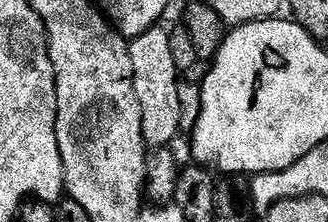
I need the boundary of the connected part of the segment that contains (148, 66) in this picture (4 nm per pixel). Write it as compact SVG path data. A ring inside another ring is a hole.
M162 27L144 31L144 35L129 42L136 103L140 103L140 119L144 127L144 139L151 150L173 146L178 132L184 129L180 119L180 74L172 59L172 43L169 32Z

